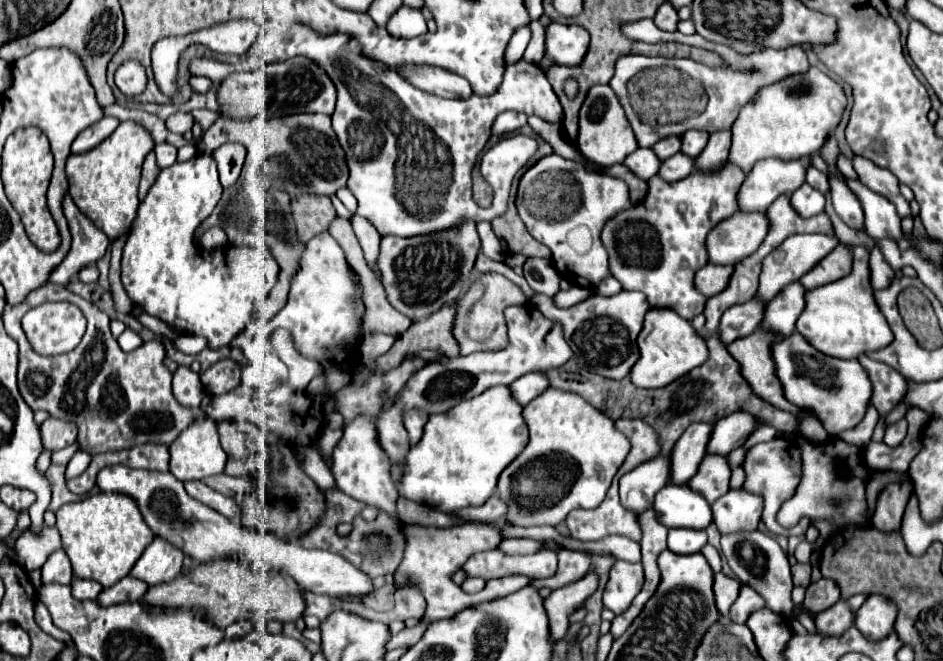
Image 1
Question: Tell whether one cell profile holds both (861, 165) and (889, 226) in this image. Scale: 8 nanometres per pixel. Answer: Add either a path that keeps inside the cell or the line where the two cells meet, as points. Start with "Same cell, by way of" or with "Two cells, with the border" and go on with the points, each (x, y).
Two cells, with the border (858, 179), (870, 190), (876, 192), (876, 194), (887, 198), (896, 207), (898, 216), (901, 219)

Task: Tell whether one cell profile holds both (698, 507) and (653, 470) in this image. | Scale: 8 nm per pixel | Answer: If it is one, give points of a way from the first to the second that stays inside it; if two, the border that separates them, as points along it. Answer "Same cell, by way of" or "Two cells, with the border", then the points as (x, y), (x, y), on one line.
Two cells, with the border (653, 508), (656, 494), (662, 488), (664, 488), (666, 484), (669, 484), (670, 482)

